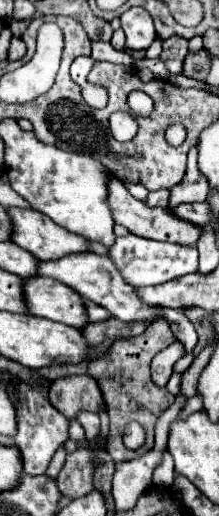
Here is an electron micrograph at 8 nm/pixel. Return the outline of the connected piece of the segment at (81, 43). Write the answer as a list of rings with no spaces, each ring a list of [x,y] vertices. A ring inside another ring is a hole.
[[[52,16],[50,20],[58,22],[58,26],[64,32],[64,42],[66,42],[66,48],[68,48],[68,68],[70,68],[70,64],[76,56],[82,56],[82,54],[90,56],[90,40],[88,40],[84,28],[76,20],[58,18],[58,16]]]

